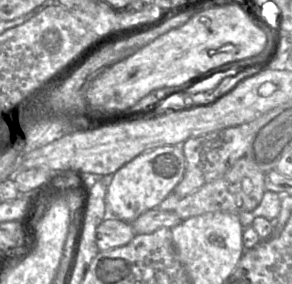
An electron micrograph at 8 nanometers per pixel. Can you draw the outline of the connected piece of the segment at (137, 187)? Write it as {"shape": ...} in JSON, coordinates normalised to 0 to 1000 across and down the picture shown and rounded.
{"shape":[[[627,507],[555,514],[473,546],[384,616],[363,673],[370,757],[452,785],[493,746],[541,732],[620,637],[634,592]]]}

